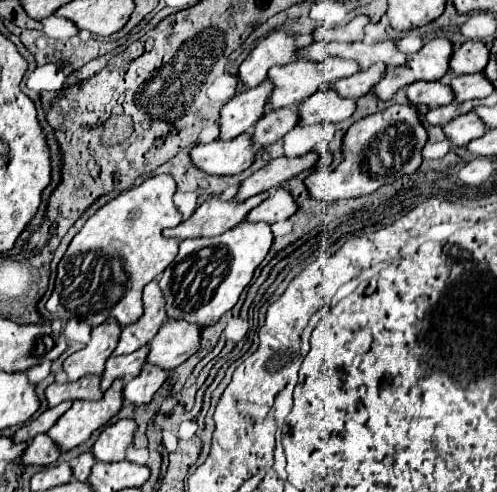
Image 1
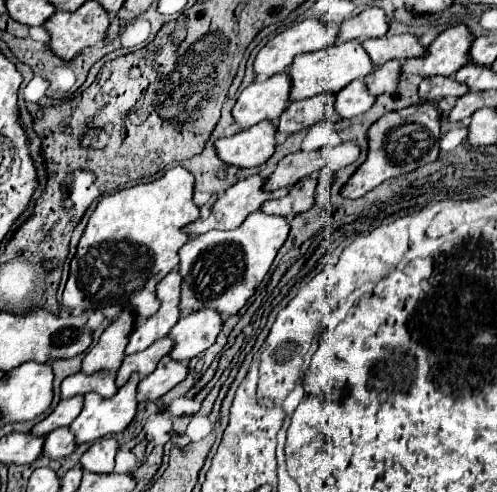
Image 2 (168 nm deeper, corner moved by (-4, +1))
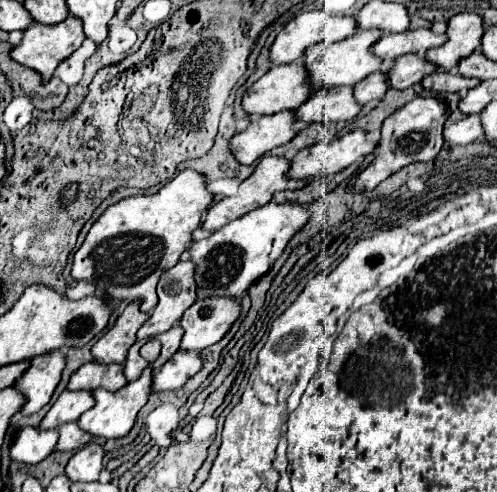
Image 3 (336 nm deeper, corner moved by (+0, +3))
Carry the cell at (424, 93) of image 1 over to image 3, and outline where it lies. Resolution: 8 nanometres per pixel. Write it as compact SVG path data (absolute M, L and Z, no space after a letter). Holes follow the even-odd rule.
M434 72L422 80L422 88L426 92L456 92L464 96L470 88L478 86L480 80L476 78L464 78L460 74L452 72Z

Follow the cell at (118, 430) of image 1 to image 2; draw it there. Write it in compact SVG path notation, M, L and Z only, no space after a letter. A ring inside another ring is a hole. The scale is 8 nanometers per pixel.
M102 438L94 442L84 456L80 458L80 466L86 472L94 474L108 474L114 470L114 456L116 456L118 444L114 438Z

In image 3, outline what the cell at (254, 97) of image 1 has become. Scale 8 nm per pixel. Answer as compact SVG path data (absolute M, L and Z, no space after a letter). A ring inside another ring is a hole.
M284 64L284 66L272 66L260 80L256 80L242 96L242 108L250 118L258 118L264 114L276 114L284 110L296 110L304 100L308 100L310 88L306 84L306 72L300 64Z

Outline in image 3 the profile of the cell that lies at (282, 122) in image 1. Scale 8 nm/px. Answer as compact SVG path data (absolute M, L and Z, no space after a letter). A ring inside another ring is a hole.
M336 86L336 88L320 88L312 92L312 96L294 110L296 120L302 124L314 122L346 122L356 118L360 112L360 104L356 104L352 96L352 86Z

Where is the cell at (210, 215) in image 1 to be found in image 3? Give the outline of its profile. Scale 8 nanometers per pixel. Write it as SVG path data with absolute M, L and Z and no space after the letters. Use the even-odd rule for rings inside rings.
M266 156L258 162L256 170L252 172L252 176L248 176L242 184L240 184L240 190L236 196L226 196L222 198L220 202L216 202L214 206L208 208L208 216L206 220L202 222L202 230L208 230L208 232L214 232L214 230L220 230L224 228L226 224L230 224L232 220L244 216L246 212L250 210L256 210L258 206L264 206L272 200L272 194L278 192L278 190L296 190L296 188L302 188L304 182L302 180L288 180L284 174L288 170L290 162L284 160L284 158L274 158L274 156Z

